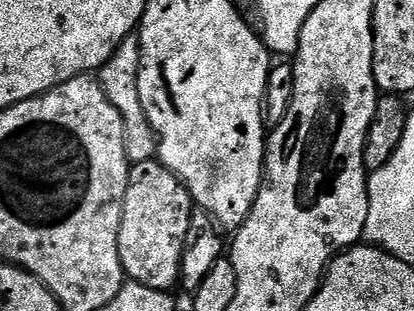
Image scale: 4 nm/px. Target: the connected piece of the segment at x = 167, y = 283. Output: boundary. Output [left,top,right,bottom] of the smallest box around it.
[119,158,194,292]

